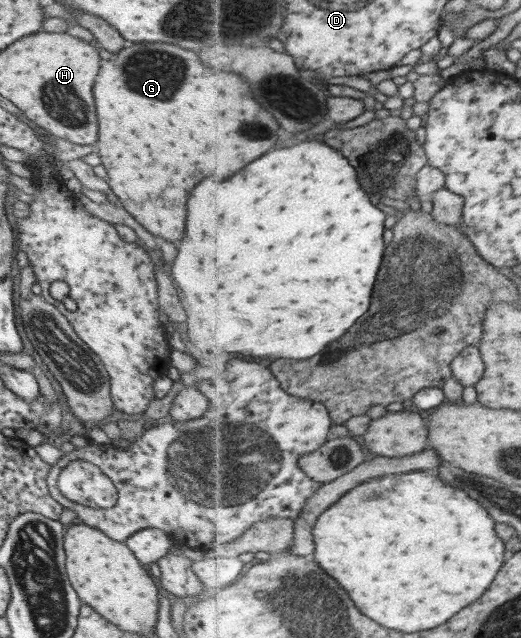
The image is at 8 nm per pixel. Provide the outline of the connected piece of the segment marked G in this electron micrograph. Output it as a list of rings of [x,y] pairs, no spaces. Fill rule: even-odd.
[[[127,43],[110,59],[102,59],[92,95],[98,119],[98,143],[93,146],[106,169],[112,193],[146,231],[166,241],[182,239],[184,201],[200,179],[210,175],[232,177],[278,141],[280,123],[252,97],[250,83],[244,77],[208,69],[192,51],[168,43]]]

